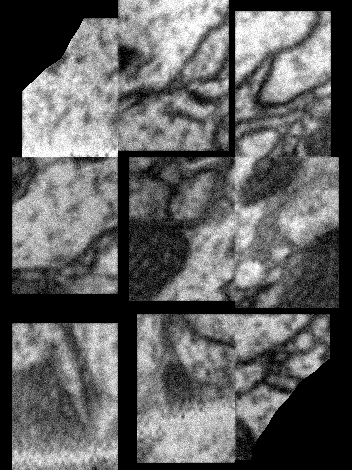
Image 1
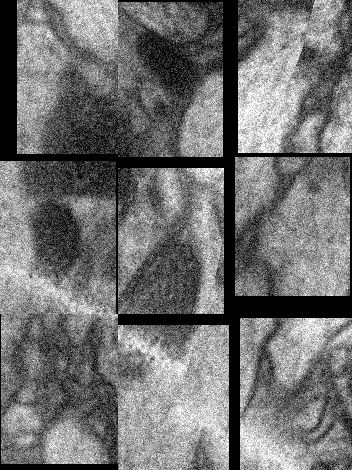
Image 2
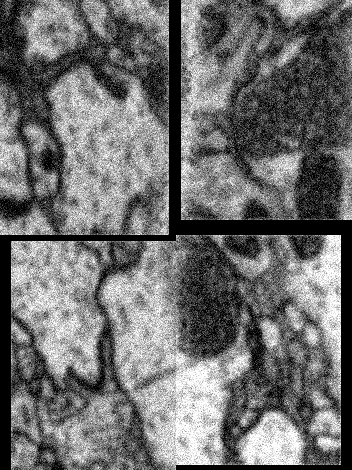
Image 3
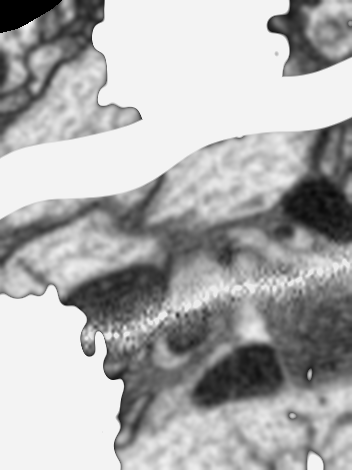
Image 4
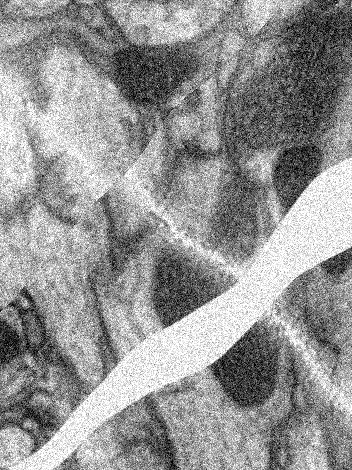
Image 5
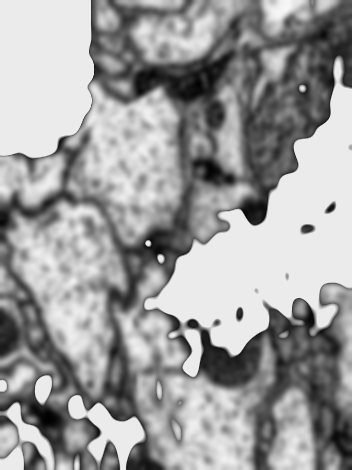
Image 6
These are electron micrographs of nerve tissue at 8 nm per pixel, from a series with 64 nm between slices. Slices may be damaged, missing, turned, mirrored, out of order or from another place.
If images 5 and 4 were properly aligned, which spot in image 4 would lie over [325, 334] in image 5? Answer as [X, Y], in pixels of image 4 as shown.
[141, 426]

